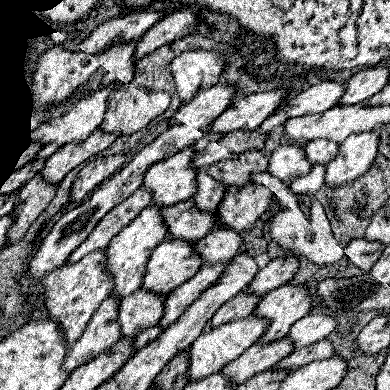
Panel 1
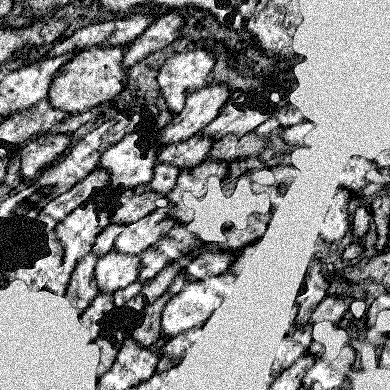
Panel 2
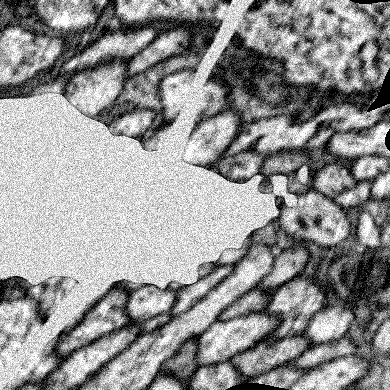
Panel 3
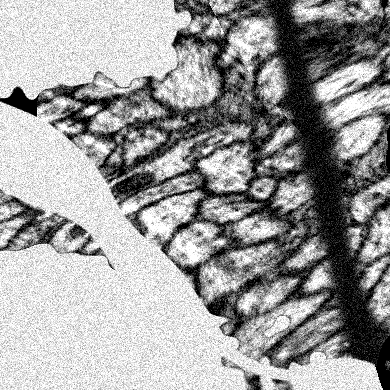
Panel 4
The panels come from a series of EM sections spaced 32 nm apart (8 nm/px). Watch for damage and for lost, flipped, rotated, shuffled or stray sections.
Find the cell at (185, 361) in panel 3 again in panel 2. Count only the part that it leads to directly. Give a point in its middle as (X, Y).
(147, 329)

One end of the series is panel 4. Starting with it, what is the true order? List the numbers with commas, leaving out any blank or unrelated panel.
4, 2, 1, 3

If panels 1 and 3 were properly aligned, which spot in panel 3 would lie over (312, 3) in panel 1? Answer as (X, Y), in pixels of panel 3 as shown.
(333, 19)

